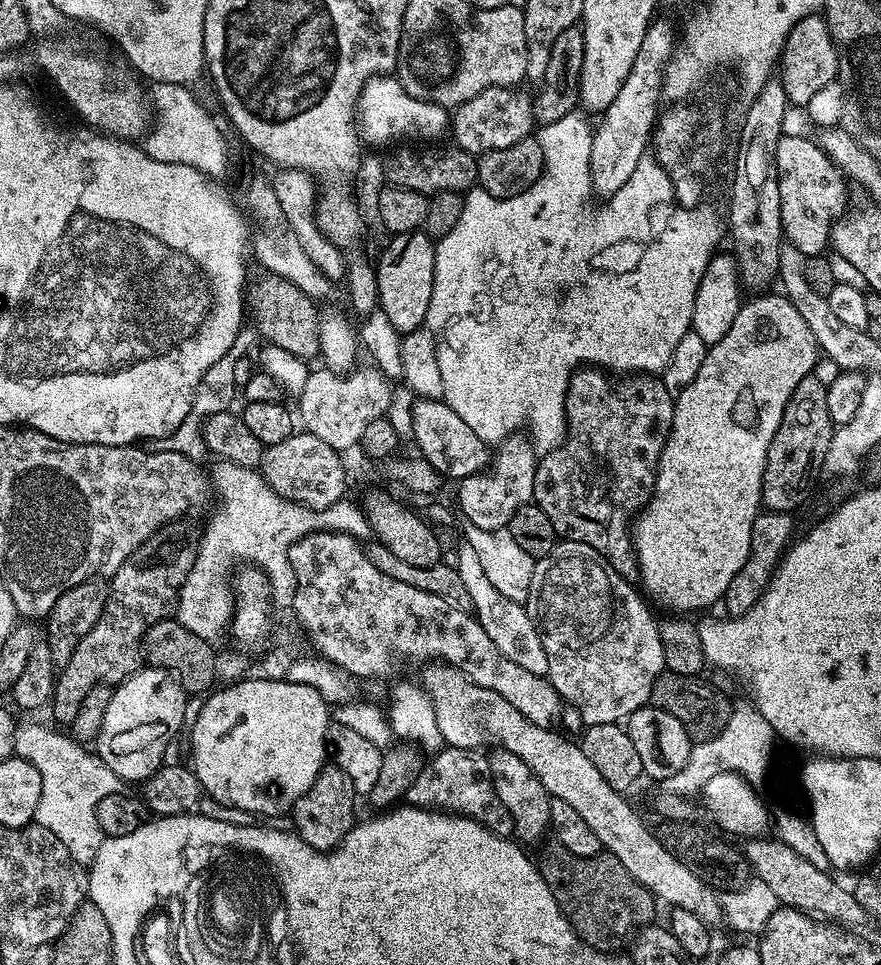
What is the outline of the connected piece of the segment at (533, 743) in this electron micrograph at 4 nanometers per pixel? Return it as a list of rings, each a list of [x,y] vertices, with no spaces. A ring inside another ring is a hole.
[[[448,666],[442,669],[440,683],[429,689],[429,695],[432,698],[432,705],[435,708],[435,718],[439,733],[447,747],[458,749],[484,750],[489,748],[504,748],[518,758],[522,758],[531,772],[542,782],[548,793],[553,799],[569,802],[578,814],[585,819],[586,826],[598,836],[601,847],[618,858],[618,862],[629,871],[634,878],[646,886],[648,892],[656,897],[657,901],[668,903],[672,908],[681,908],[690,910],[690,914],[698,914],[702,922],[709,926],[716,926],[716,923],[723,921],[724,909],[720,904],[720,896],[709,885],[696,876],[682,862],[678,862],[672,854],[655,836],[655,831],[648,828],[641,816],[634,810],[633,806],[625,799],[626,796],[610,786],[595,768],[592,761],[586,757],[581,750],[579,743],[572,742],[562,736],[557,729],[548,729],[540,726],[534,726],[532,722],[517,709],[502,694],[497,694],[494,690],[486,690],[457,672],[456,669]]]

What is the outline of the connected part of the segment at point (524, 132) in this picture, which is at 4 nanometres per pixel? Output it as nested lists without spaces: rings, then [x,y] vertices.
[[[516,86],[482,90],[482,94],[470,98],[470,102],[459,104],[450,120],[451,135],[456,135],[455,147],[479,154],[502,150],[514,146],[514,142],[529,139],[534,132],[534,100],[520,90]]]

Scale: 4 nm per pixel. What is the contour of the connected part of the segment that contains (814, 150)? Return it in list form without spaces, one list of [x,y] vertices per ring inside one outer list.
[[[781,135],[776,151],[782,236],[804,257],[818,256],[829,247],[833,227],[844,216],[849,185],[844,173],[817,146],[815,139],[788,135]]]

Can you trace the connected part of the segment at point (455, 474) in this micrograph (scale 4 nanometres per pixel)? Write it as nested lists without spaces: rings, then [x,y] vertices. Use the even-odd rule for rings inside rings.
[[[417,399],[413,406],[413,441],[415,446],[420,447],[419,455],[428,462],[433,470],[441,477],[449,476],[453,482],[465,480],[468,476],[480,476],[489,467],[488,460],[489,445],[450,410],[443,399],[422,400]],[[484,468],[484,469],[483,469]]]

